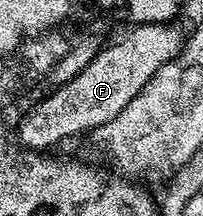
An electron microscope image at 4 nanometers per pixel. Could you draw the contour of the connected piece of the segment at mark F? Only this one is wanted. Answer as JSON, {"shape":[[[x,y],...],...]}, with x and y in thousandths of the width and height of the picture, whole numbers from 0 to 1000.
{"shape":[[[823,102],[813,111],[690,111],[635,134],[606,185],[581,185],[567,204],[542,204],[527,222],[488,218],[468,236],[463,264],[438,278],[414,310],[305,403],[266,412],[222,454],[187,468],[143,519],[108,546],[108,569],[89,583],[79,616],[94,653],[123,685],[172,694],[246,694],[261,667],[286,667],[300,648],[325,648],[340,630],[365,630],[379,611],[438,620],[463,593],[483,593],[512,565],[571,546],[650,454],[704,407],[724,380],[837,278],[852,278],[906,208],[906,148],[872,130],[872,106]]]}

